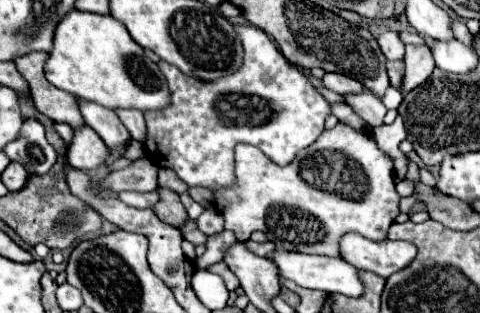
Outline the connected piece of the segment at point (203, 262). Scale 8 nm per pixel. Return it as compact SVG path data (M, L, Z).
M222 230L222 232L210 236L208 242L206 242L206 252L196 258L196 266L198 268L208 268L208 266L220 262L222 256L224 256L224 250L228 246L232 246L234 242L236 242L236 238L230 230Z

